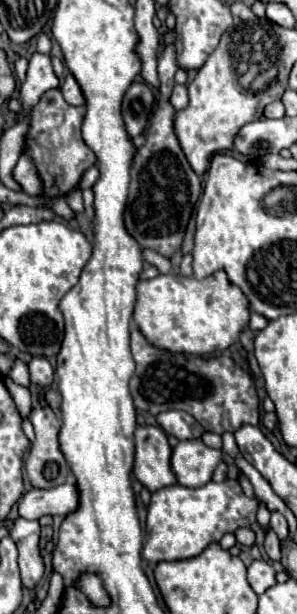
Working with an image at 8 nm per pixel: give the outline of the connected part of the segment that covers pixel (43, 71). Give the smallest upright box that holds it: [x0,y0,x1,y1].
[20,53,58,115]

